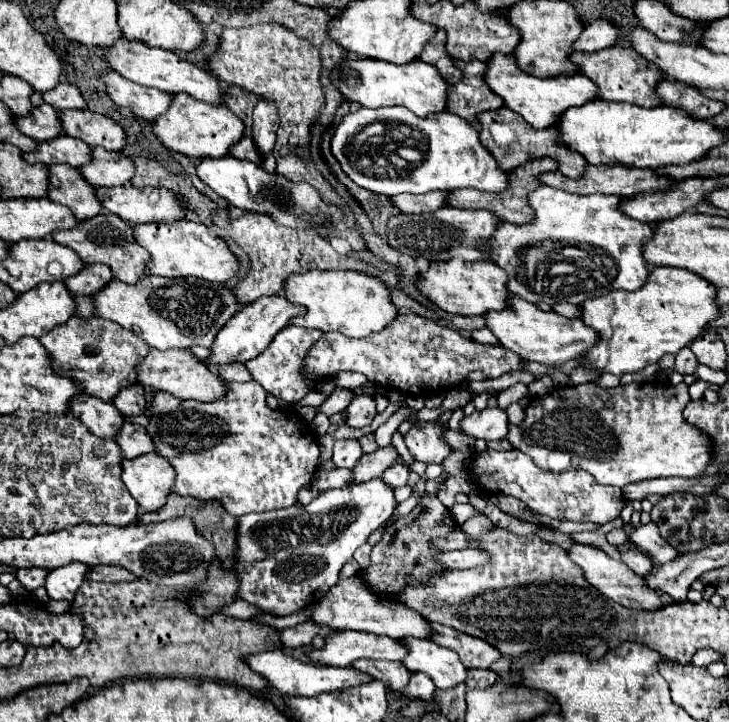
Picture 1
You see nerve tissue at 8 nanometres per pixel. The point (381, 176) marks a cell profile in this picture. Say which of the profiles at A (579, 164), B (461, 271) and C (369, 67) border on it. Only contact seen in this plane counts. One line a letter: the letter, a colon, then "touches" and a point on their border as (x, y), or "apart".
A: touches (491, 155)
B: apart
C: touches (407, 108)

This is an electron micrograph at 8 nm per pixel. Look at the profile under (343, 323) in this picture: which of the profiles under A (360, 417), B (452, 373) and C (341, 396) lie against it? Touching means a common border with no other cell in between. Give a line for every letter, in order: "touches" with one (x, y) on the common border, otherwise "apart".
A: apart
B: touches (363, 337)
C: apart

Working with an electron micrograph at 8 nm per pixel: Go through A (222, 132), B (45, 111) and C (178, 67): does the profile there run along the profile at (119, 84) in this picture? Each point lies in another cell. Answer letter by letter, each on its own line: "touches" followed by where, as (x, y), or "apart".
A: touches (166, 110)
B: apart
C: touches (141, 84)

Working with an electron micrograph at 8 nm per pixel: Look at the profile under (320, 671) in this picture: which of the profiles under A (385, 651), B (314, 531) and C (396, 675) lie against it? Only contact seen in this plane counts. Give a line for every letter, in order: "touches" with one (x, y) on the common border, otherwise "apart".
A: touches (336, 666)
B: apart
C: touches (362, 672)

